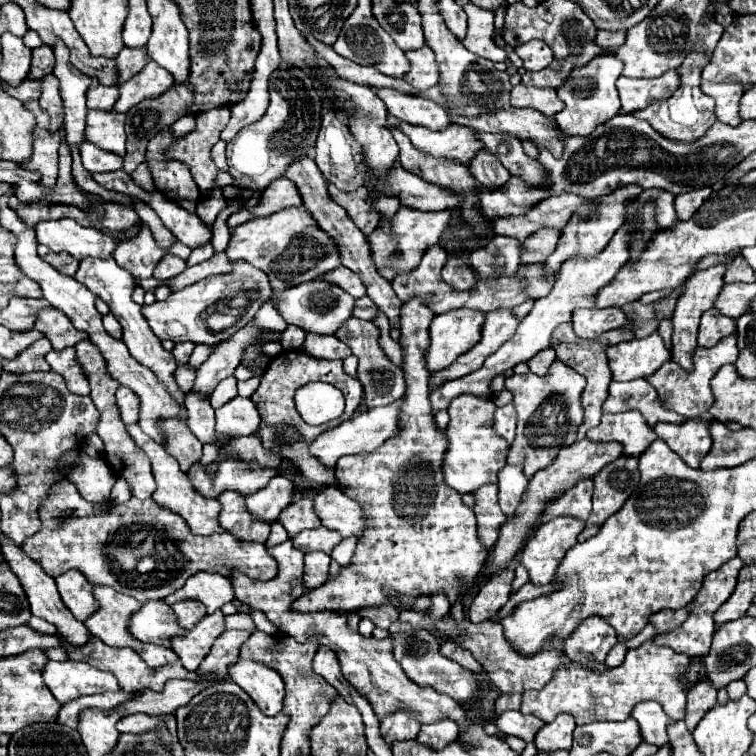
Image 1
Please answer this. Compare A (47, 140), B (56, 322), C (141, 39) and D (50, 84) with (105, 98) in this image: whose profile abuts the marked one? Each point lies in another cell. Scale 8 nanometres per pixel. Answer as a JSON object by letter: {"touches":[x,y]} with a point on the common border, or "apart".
{"A":"apart","B":"apart","C":"apart","D":"apart"}

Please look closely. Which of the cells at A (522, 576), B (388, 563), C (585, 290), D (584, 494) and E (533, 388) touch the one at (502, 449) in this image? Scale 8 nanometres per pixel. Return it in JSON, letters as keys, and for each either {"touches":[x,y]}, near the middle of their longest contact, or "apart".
{"A":"apart","B":{"touches":[441,467]},"C":{"touches":[470,394]},"D":"apart","E":{"touches":[507,454]}}

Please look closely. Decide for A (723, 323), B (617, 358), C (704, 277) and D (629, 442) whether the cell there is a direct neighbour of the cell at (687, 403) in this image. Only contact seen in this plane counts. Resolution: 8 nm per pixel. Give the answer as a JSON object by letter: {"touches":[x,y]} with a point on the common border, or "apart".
{"A":{"touches":[716,343]},"B":{"touches":[659,368]},"C":{"touches":[691,361]},"D":"apart"}

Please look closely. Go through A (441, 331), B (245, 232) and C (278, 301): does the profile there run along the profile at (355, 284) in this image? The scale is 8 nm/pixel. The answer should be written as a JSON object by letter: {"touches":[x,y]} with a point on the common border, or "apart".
{"A":"apart","B":{"touches":[328,270]},"C":{"touches":[337,285]}}

